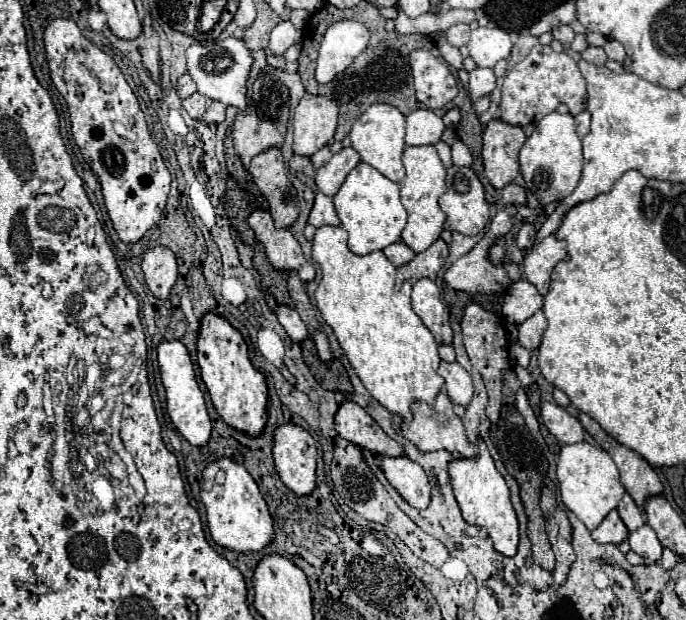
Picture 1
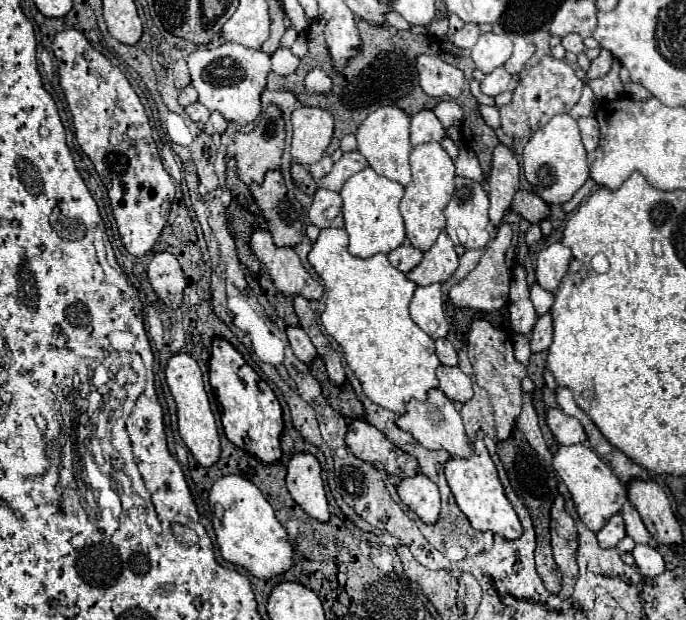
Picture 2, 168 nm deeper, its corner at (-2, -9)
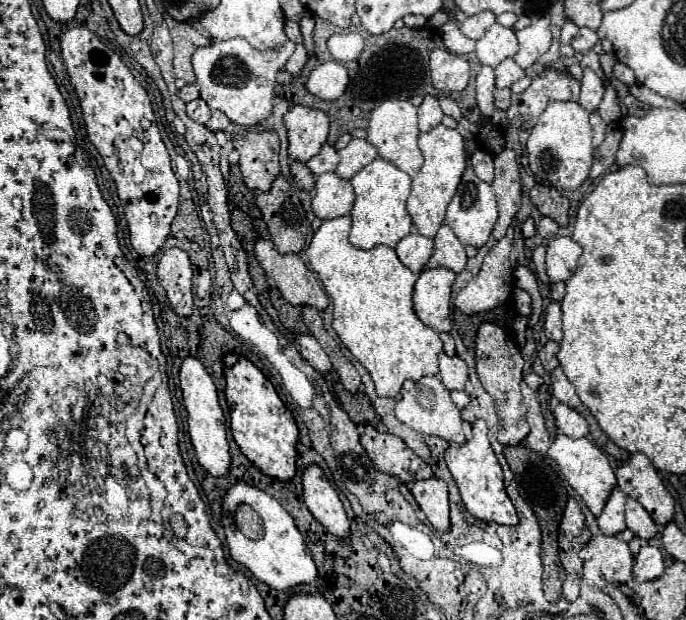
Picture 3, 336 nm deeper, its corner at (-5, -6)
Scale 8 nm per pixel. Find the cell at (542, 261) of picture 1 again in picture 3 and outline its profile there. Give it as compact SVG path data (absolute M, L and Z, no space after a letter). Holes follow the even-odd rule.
M555 237L547 245L547 275L553 283L567 281L581 257L581 247L571 237Z

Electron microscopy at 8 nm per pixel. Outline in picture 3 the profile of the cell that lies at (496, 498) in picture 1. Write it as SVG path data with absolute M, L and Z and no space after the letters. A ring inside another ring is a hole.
M483 419L475 421L473 427L473 437L469 441L465 441L463 445L449 445L445 455L447 467L459 487L459 493L463 497L463 503L467 507L467 511L481 521L495 521L499 525L517 525L517 511L511 503L511 499L505 493L503 487L503 473L501 473L501 465L491 449L491 443L487 439L487 425L483 423Z

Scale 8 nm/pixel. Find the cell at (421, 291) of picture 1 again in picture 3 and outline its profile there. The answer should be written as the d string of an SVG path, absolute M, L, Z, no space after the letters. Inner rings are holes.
M435 267L421 271L413 289L413 305L417 317L437 333L451 329L449 303L453 281L455 273L451 269Z

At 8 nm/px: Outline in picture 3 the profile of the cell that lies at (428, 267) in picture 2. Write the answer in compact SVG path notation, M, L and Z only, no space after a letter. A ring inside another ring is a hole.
M441 225L441 229L435 235L435 251L429 263L425 265L425 269L447 267L455 273L461 273L465 269L465 263L467 263L467 255L465 255L463 243L455 237L451 227Z

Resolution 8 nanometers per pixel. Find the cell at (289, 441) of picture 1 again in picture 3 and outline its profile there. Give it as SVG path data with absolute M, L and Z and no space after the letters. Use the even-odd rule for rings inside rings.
M309 465L303 473L303 499L313 517L335 537L349 539L349 519L345 513L345 507L337 495L337 491L331 487L327 477L323 475L323 469L319 465Z

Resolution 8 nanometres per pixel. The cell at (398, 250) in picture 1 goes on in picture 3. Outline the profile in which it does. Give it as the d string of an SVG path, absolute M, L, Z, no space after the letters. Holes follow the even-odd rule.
M411 233L395 245L395 251L405 267L409 267L413 273L421 273L433 253L433 239L419 233Z

